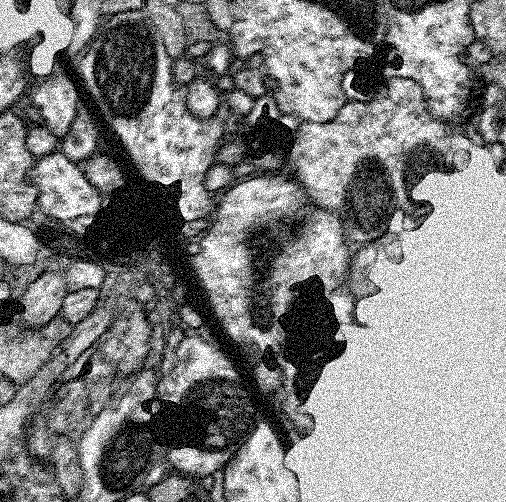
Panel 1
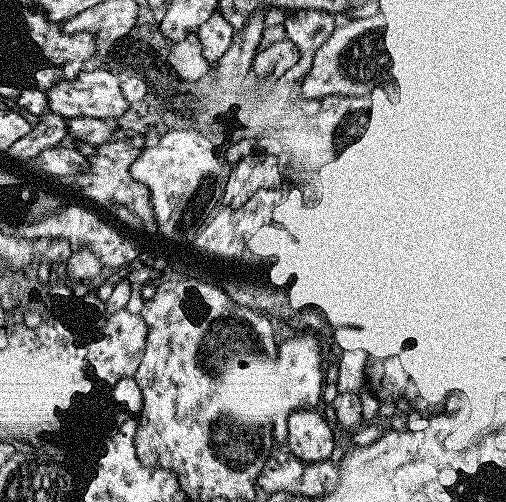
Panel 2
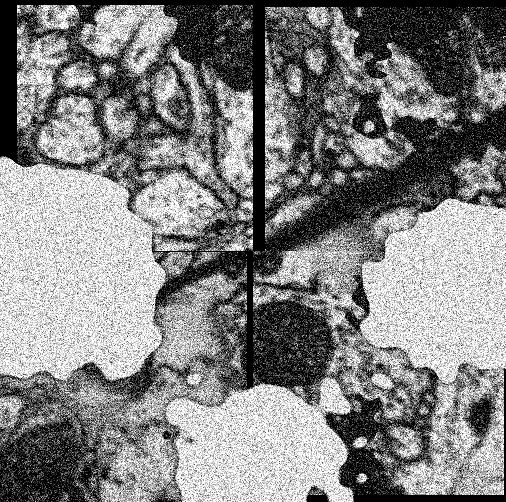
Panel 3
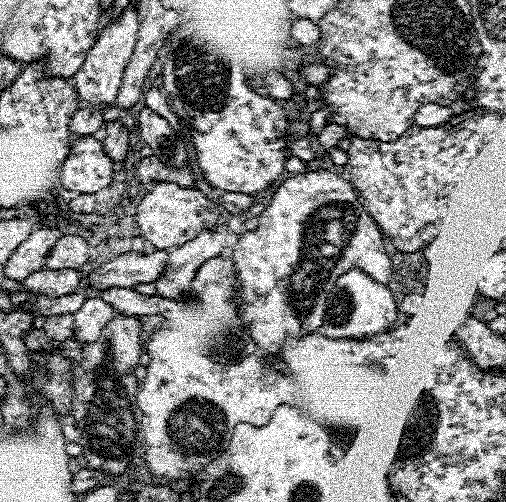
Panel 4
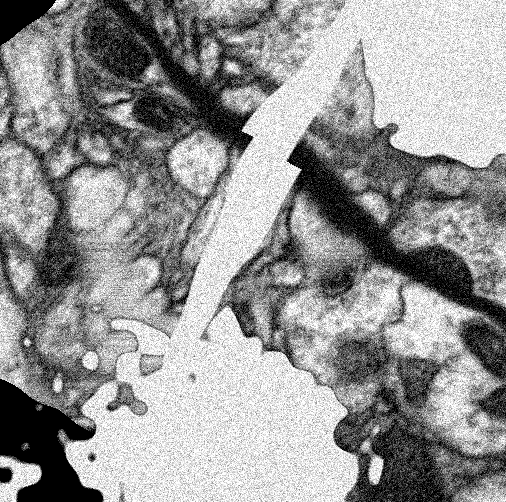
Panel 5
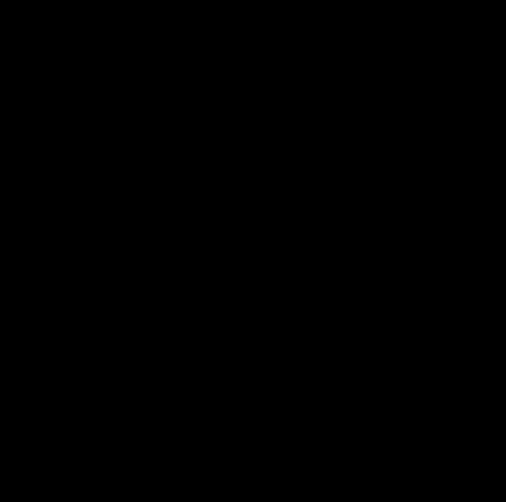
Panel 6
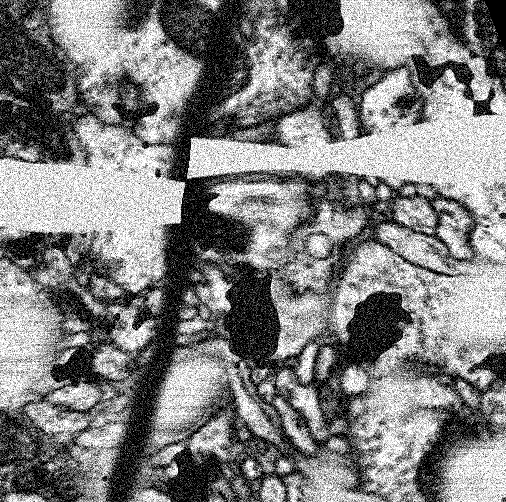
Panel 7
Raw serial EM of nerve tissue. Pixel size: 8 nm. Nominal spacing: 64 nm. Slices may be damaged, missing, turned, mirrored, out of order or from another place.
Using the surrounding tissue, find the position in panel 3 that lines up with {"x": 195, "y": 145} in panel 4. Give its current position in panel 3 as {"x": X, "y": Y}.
{"x": 218, "y": 138}

